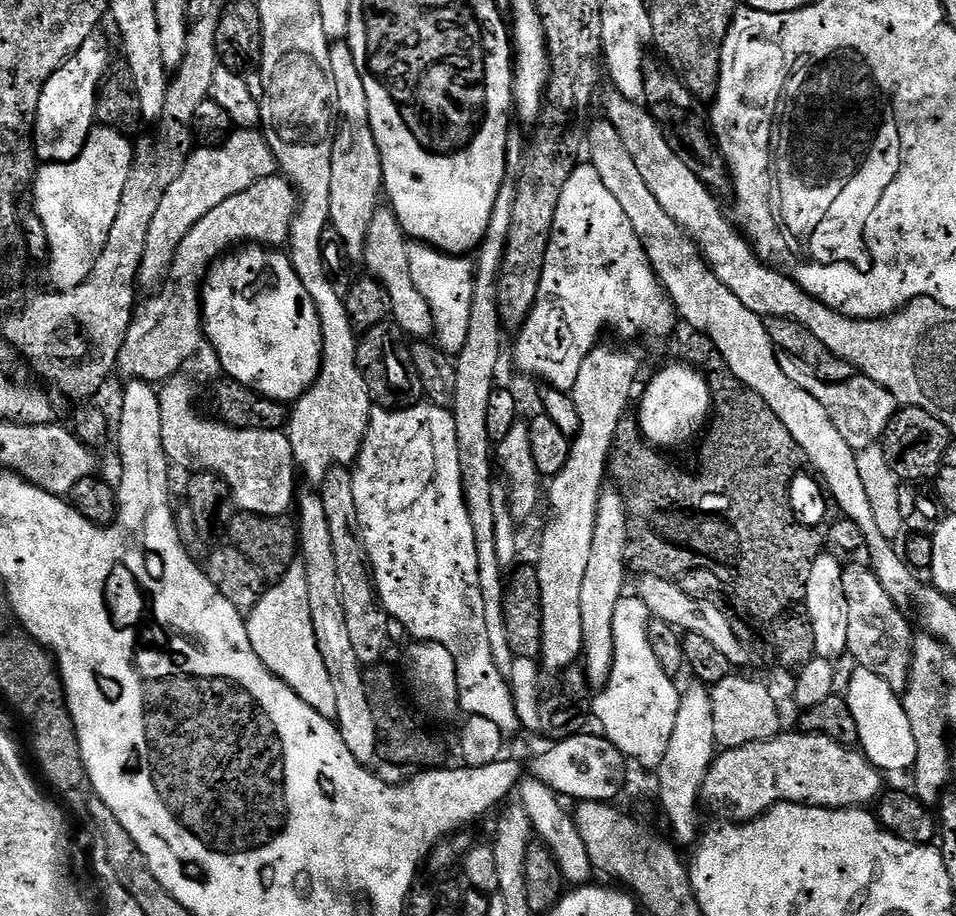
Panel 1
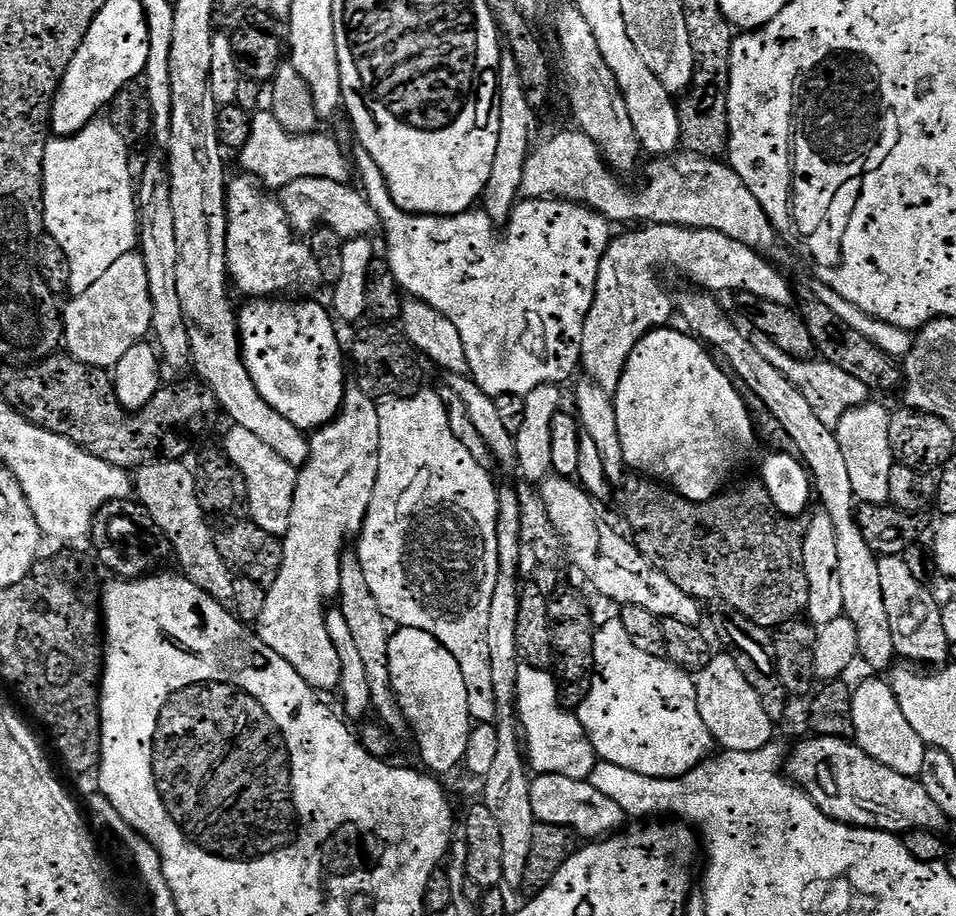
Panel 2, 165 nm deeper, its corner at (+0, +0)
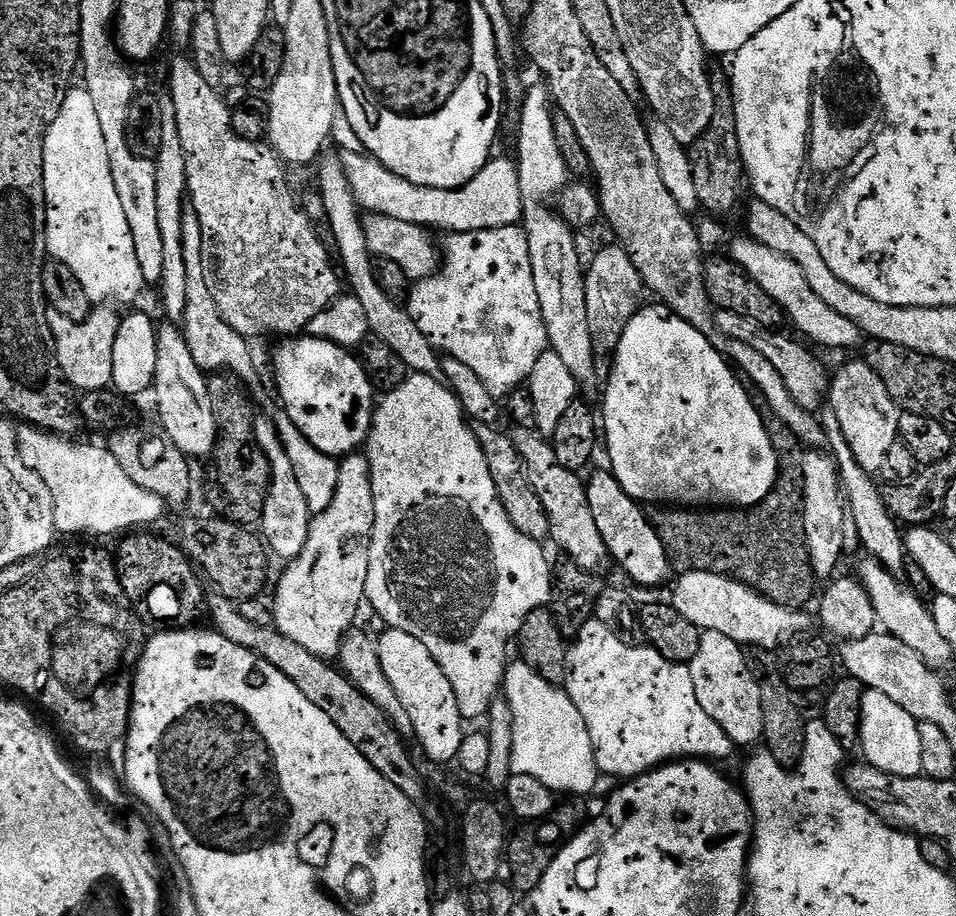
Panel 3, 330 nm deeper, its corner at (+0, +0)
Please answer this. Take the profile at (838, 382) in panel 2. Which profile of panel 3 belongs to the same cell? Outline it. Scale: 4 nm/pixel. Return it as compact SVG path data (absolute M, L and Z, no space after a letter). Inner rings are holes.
M720 312L715 317L714 324L717 329L720 328L719 331L723 335L733 340L742 340L745 344L754 346L754 350L758 350L758 354L764 355L774 365L774 370L778 370L778 374L782 374L782 382L786 384L786 390L790 390L794 400L807 412L816 414L821 411L820 403L823 400L825 403L826 393L830 388L830 376L829 373L824 373L823 366L816 361L815 354L817 355L817 353L815 351L807 352L803 348L805 345L799 339L796 341L791 340L788 336L776 336L780 334L767 328L760 328L752 321L729 312Z

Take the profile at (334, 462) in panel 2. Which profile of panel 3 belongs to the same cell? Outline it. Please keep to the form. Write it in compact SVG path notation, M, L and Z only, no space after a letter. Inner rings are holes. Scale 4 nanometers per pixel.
M353 454L339 461L338 490L334 502L325 512L319 513L308 527L306 546L296 560L280 576L276 584L276 601L271 601L272 619L276 631L286 638L298 642L305 650L310 650L318 658L329 662L335 661L344 644L344 637L353 631L356 615L360 612L360 603L365 603L364 587L370 562L370 542L374 530L374 494L368 457L364 454Z

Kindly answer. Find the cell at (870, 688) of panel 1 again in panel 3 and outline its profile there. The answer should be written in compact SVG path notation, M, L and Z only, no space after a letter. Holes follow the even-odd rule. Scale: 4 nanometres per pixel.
M865 691L862 698L859 747L864 748L863 759L886 774L910 778L922 773L922 746L918 735L918 722L910 714L906 714L906 710L898 706L898 702L886 698L886 694Z

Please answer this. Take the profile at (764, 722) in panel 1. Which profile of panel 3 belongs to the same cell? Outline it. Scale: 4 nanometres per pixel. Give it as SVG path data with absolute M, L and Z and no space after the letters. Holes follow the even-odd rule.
M701 631L698 654L694 654L690 665L694 678L694 694L698 694L702 710L706 710L710 718L714 718L714 722L736 746L752 744L755 740L759 741L764 734L762 694L752 673L749 657L746 652L744 656L744 652L745 649L734 642L734 638L726 638L726 634Z

